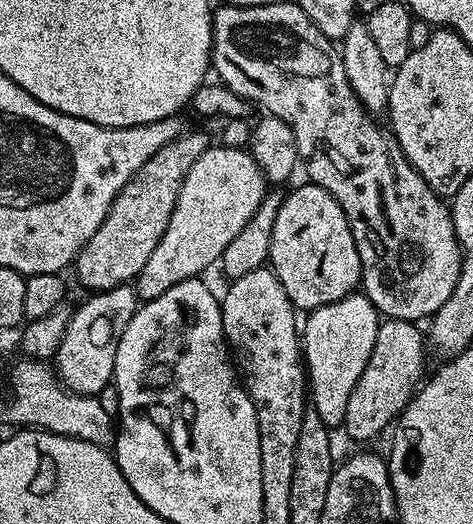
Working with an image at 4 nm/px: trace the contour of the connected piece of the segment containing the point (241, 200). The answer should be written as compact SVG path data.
M212 144L208 150L201 152L200 158L193 163L193 168L187 170L181 192L177 196L177 204L173 208L173 216L169 216L169 228L165 228L165 236L161 236L157 248L153 248L153 256L145 260L145 268L141 268L139 277L134 279L135 292L140 299L143 302L153 300L161 296L161 292L169 292L173 284L181 284L181 280L186 278L198 278L204 273L202 270L209 269L211 265L215 266L233 238L257 212L258 205L268 191L269 183L263 177L262 168L247 150Z

